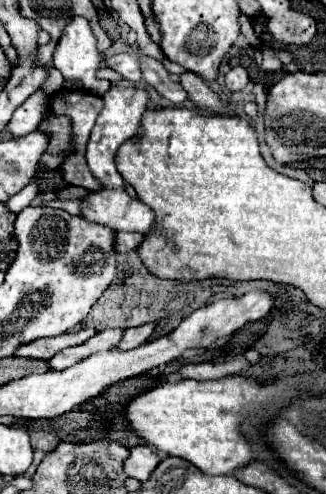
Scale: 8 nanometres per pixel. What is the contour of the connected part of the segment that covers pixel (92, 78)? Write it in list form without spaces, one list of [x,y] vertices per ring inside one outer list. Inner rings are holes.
[[[84,17],[70,19],[68,27],[64,29],[64,35],[60,37],[56,51],[54,51],[54,67],[64,75],[64,79],[78,79],[84,83],[84,87],[94,95],[104,95],[108,91],[110,81],[96,79],[96,71],[100,69],[100,53],[96,49],[96,37],[92,35],[92,29]]]

